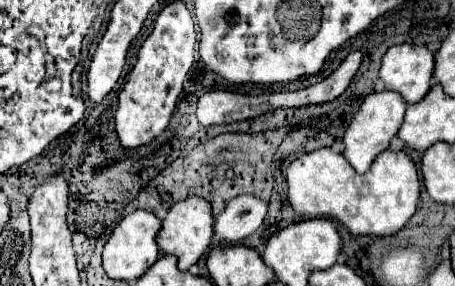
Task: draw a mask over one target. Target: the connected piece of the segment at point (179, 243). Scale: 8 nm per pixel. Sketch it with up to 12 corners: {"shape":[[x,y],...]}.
{"shape":[[199,196],[173,204],[157,246],[189,270],[213,236],[211,204]]}

